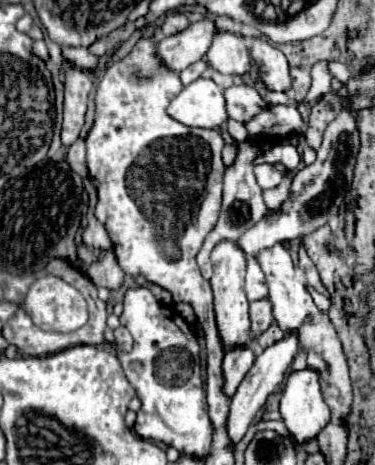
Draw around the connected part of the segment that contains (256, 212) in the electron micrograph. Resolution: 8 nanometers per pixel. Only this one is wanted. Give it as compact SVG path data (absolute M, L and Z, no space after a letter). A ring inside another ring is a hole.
M242 141L238 143L238 155L232 167L226 169L224 175L224 195L222 195L222 211L218 217L218 223L214 225L214 229L208 233L200 253L198 253L198 267L202 271L204 279L212 277L212 263L210 263L210 253L214 249L214 245L218 245L218 241L236 241L242 233L246 233L252 225L256 225L262 217L266 217L268 207L264 203L262 197L262 189L258 187L256 179L254 179L254 165L252 159L256 155L258 147L252 141Z

